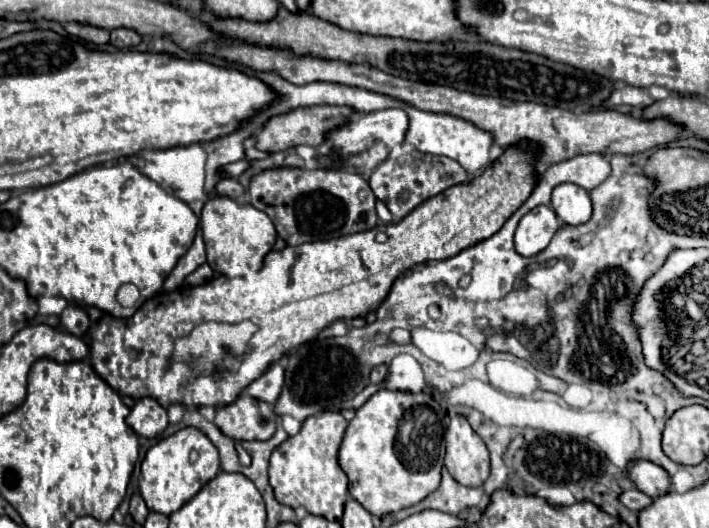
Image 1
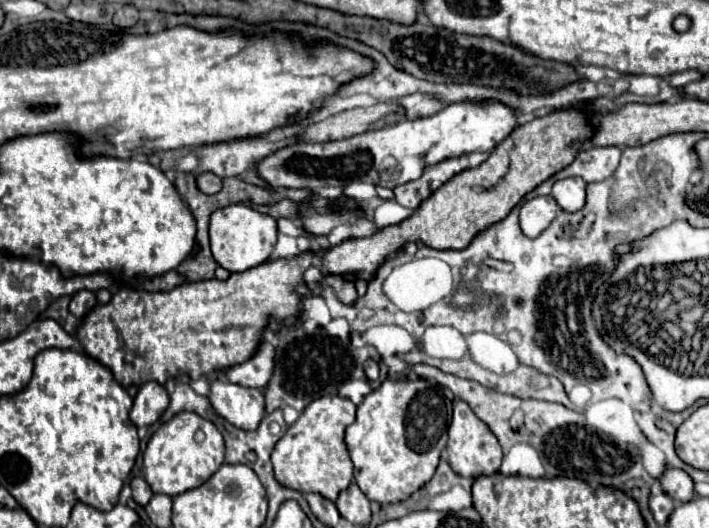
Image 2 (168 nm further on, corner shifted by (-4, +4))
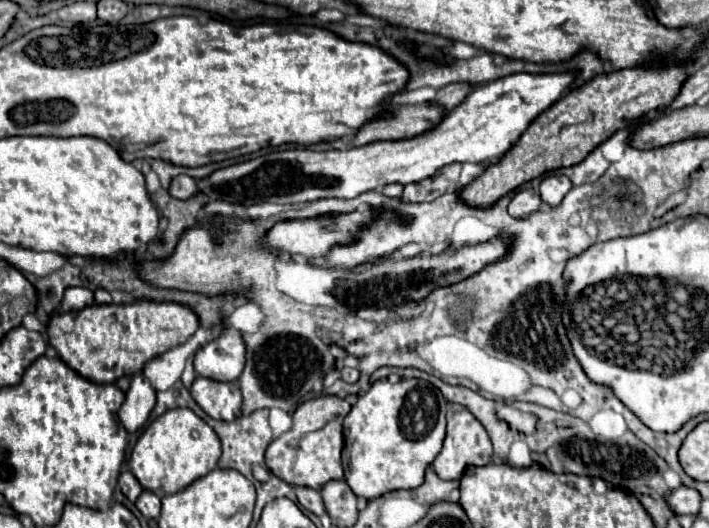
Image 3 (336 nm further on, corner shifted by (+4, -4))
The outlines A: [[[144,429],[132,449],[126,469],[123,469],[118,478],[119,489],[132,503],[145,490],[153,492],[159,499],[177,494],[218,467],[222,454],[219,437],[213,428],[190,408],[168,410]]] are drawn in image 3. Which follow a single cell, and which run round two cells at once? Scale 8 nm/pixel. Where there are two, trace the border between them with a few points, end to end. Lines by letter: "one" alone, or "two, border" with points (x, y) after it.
A: two, border (125, 469), (132, 474), (143, 490)

